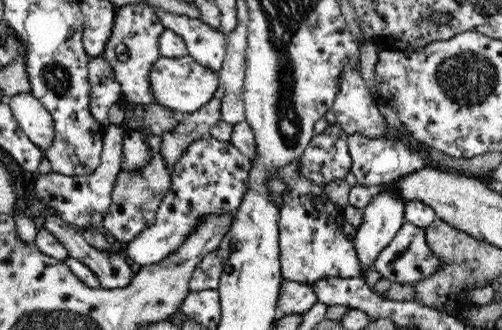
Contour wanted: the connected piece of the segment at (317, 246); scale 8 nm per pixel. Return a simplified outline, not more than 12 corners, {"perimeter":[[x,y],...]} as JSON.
{"perimeter":[[300,159],[272,173],[284,280],[358,275],[356,228]]}

